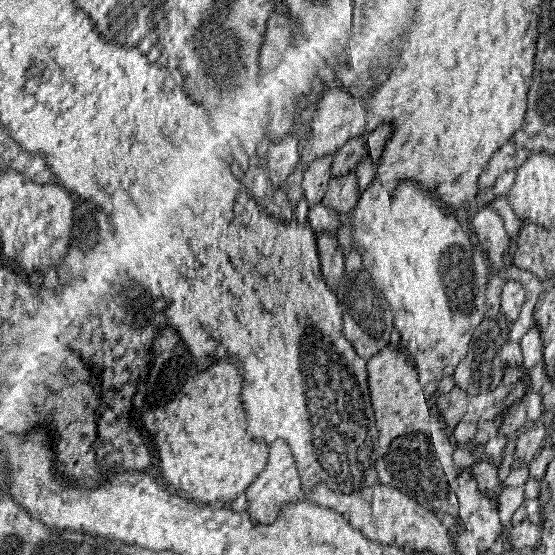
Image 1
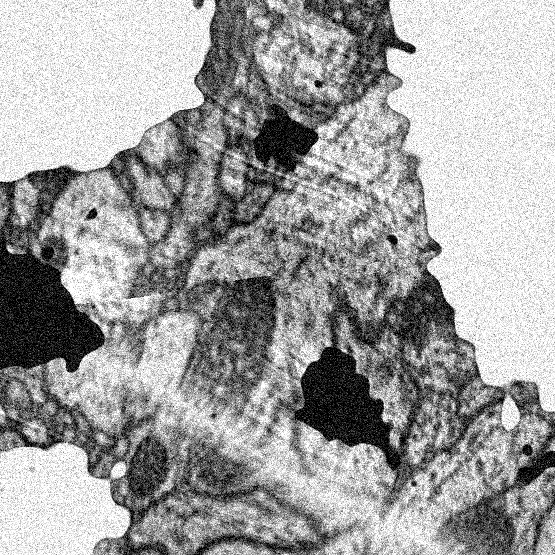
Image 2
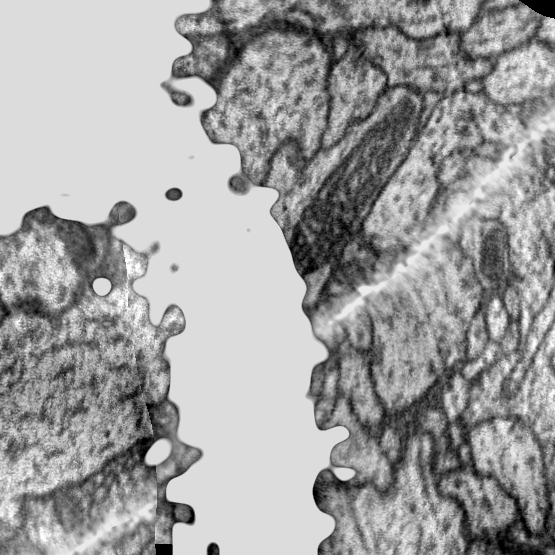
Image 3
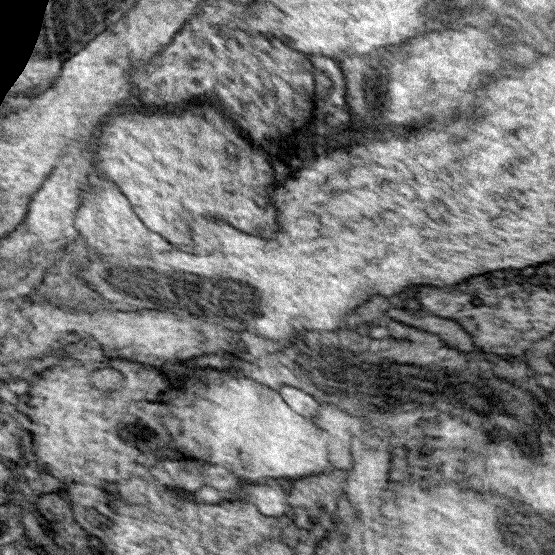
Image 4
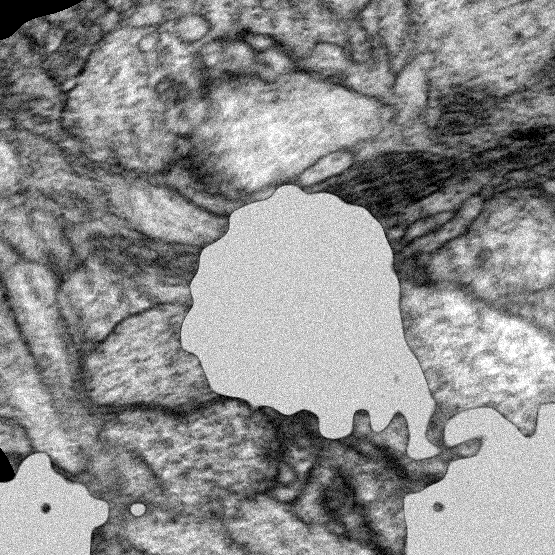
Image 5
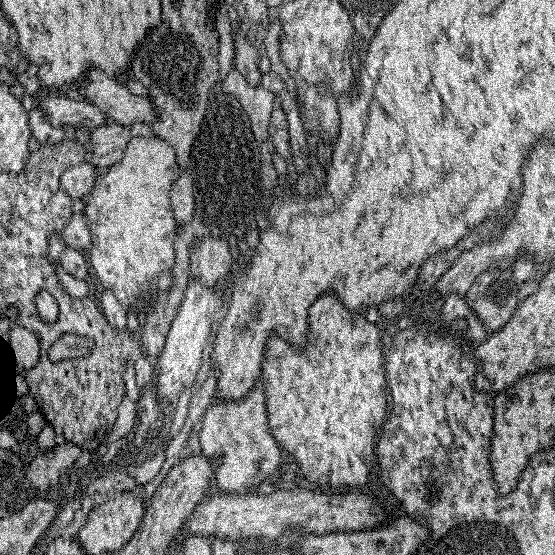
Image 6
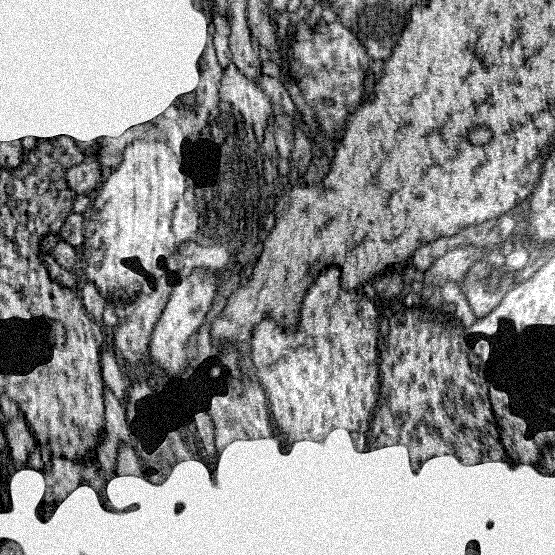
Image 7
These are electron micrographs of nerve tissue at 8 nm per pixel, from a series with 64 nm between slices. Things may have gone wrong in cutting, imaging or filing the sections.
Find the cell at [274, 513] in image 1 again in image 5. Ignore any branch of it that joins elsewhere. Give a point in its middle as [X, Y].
[91, 303]

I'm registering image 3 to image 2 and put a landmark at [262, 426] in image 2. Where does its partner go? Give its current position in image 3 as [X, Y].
[349, 121]

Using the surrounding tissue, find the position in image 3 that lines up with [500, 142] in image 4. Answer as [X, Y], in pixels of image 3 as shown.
[27, 362]

